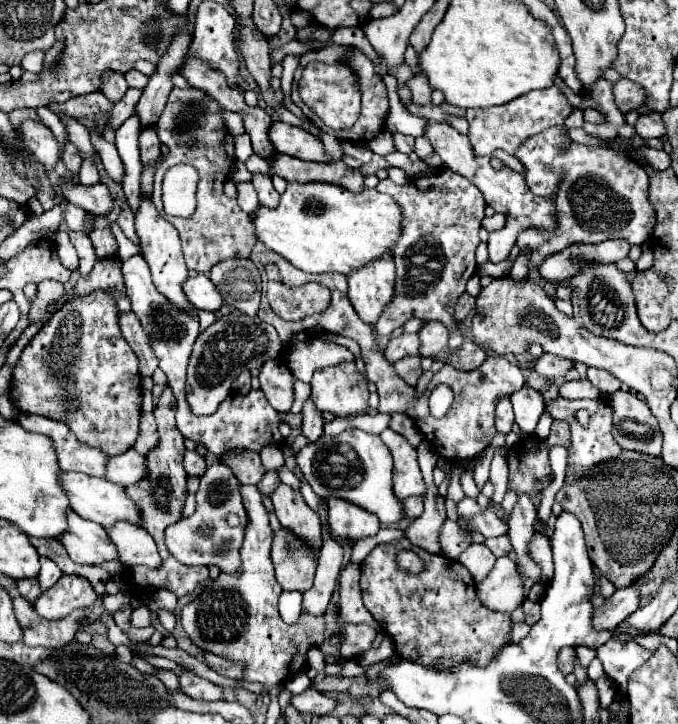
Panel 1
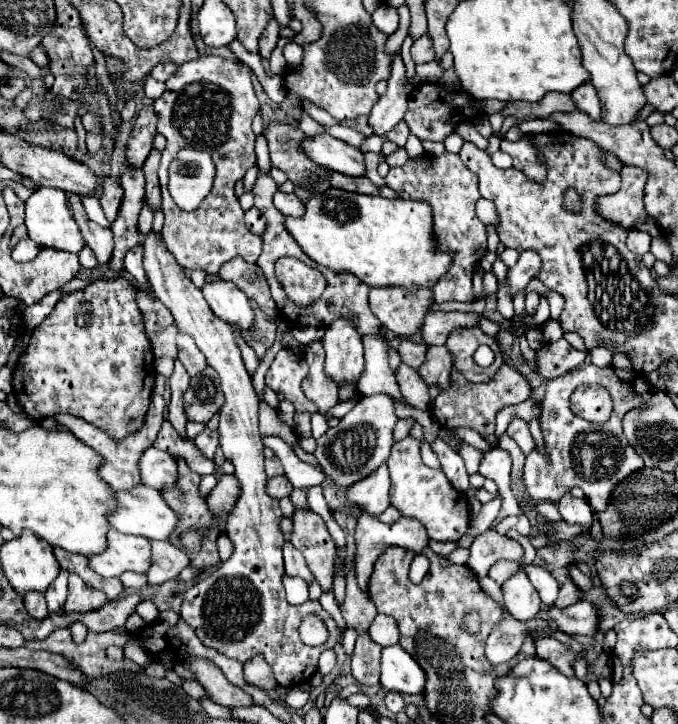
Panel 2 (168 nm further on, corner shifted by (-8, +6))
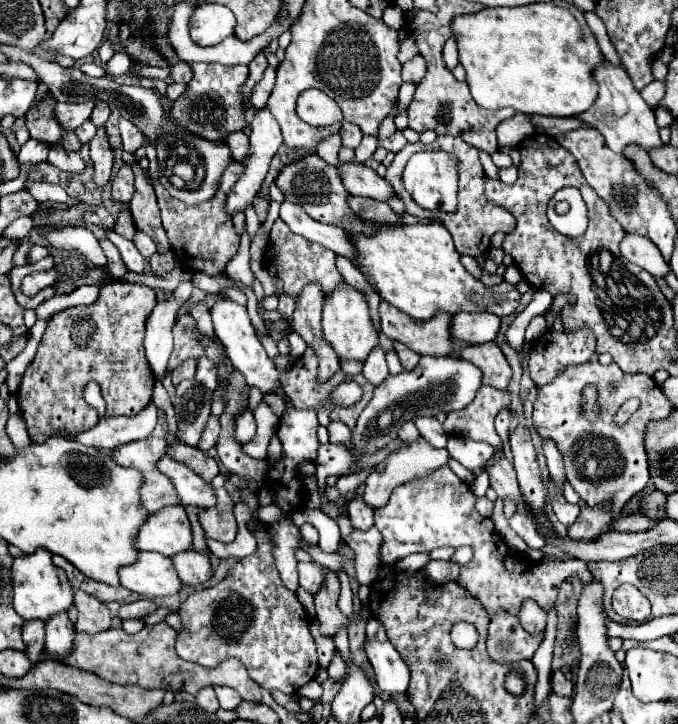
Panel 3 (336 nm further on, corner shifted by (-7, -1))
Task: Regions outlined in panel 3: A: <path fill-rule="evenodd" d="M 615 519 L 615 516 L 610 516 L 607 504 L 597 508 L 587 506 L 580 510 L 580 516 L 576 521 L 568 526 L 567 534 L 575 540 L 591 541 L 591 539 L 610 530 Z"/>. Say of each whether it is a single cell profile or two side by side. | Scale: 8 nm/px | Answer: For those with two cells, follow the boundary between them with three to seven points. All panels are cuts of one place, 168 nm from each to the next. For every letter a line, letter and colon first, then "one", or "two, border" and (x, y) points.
A: one

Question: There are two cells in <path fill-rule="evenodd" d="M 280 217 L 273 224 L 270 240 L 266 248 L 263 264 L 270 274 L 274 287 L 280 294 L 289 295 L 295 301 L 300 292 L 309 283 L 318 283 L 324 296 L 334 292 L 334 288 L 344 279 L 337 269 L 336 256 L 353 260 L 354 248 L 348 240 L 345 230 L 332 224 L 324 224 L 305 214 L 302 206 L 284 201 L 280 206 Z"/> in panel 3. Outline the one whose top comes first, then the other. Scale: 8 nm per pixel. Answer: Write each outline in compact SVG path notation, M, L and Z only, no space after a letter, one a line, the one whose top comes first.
M286 200L281 203L279 213L280 220L284 221L293 233L297 233L308 241L319 243L337 255L353 260L354 248L342 228L320 223L305 214L302 206Z
M280 218L273 224L269 236L270 240L266 248L266 256L263 258L263 264L272 281L274 281L278 296L280 294L289 295L297 301L304 287L309 283L316 282L320 284L324 296L327 297L334 292L334 288L338 287L339 283L344 282L339 269L337 269L337 254L334 251L326 249L319 243L308 241L308 239L297 235L297 233L293 233Z

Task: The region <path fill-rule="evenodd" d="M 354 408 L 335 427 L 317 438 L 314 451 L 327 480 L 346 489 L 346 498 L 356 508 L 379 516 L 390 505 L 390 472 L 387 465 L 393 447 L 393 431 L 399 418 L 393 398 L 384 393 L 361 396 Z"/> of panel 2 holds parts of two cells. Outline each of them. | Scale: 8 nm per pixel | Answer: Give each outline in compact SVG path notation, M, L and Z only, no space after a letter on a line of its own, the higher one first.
M384 393L372 396L361 396L354 408L342 418L335 427L329 429L317 438L314 451L327 480L334 482L337 487L349 488L357 481L369 476L383 463L387 463L393 447L393 431L399 418L395 413L393 398Z
M387 463L381 464L369 476L346 489L346 498L356 508L379 516L390 505L390 472Z

